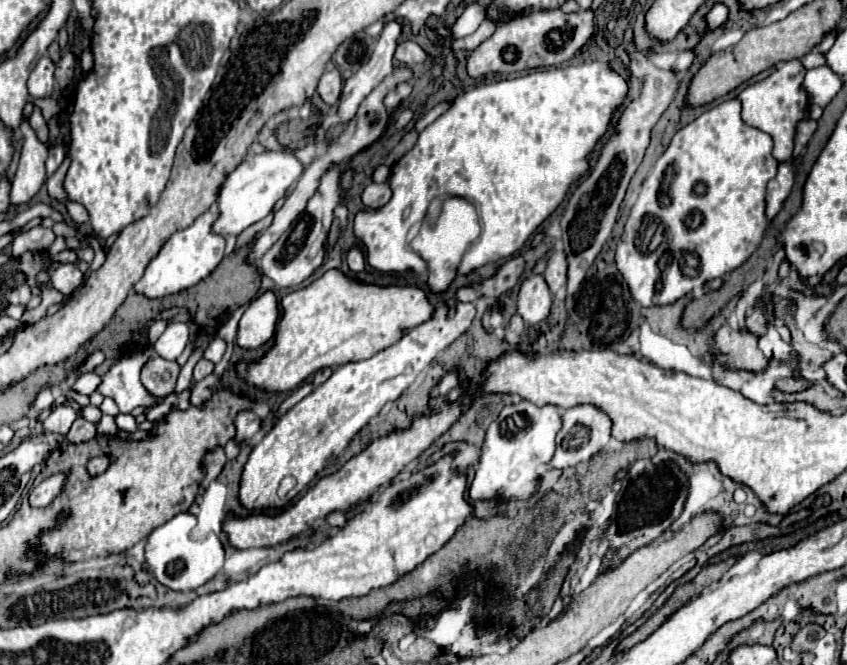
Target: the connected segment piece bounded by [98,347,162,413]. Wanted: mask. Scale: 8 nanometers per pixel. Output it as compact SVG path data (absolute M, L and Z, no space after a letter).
M152 347L146 351L138 351L132 355L126 355L118 359L118 363L102 377L102 385L98 391L104 397L116 399L120 413L132 413L136 407L154 407L162 399L150 399L150 393L146 387L142 387L140 381L140 369L152 355Z

